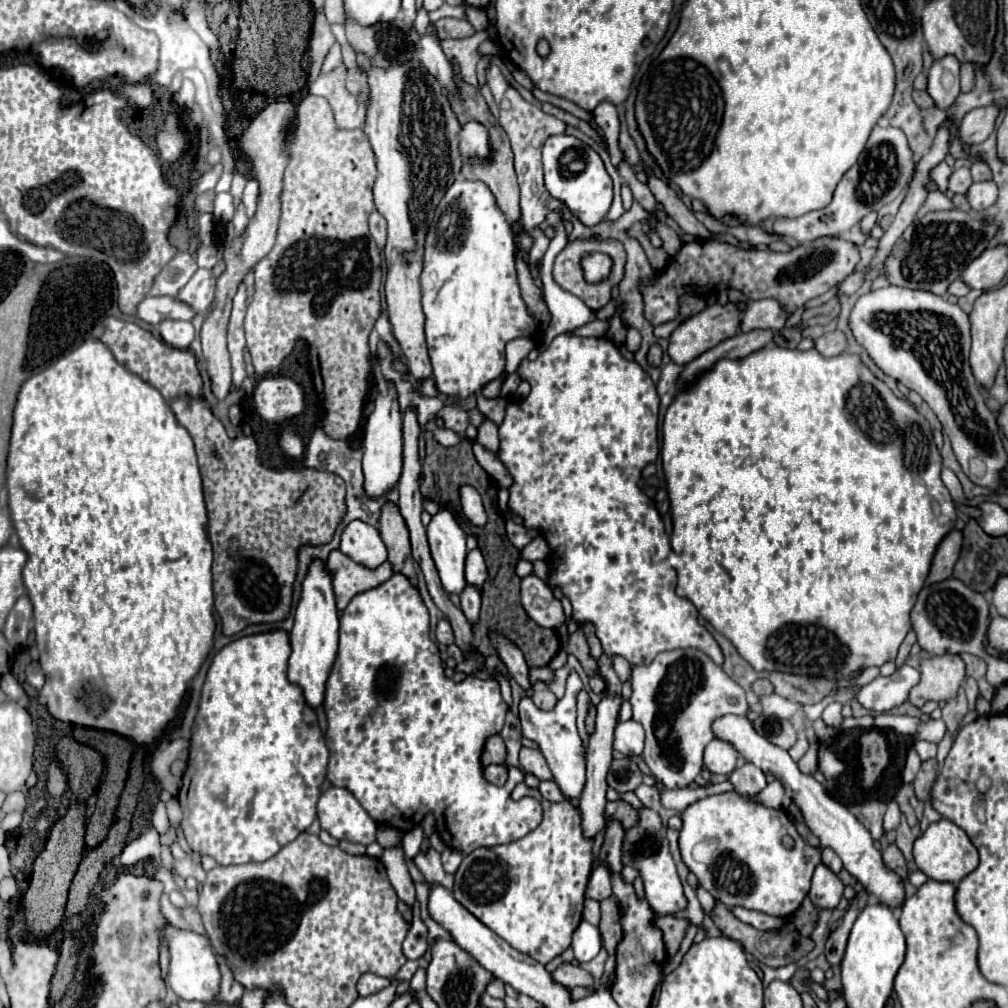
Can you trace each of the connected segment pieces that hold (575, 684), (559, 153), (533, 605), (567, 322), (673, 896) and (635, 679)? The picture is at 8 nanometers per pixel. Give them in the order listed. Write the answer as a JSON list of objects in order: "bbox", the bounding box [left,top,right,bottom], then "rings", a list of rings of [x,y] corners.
[{"bbox":[519,672,585,800],"rings":[[[571,672],[567,680],[565,696],[559,700],[559,704],[553,710],[549,712],[539,710],[529,696],[523,696],[519,702],[519,720],[521,720],[523,736],[539,744],[557,786],[567,798],[573,798],[573,800],[577,798],[577,794],[581,794],[581,786],[585,784],[585,750],[575,726],[575,718],[577,718],[575,704],[577,704],[577,694],[581,692],[581,688],[583,688],[581,678],[577,676],[577,672]]]},{"bbox":[543,134,613,226],"rings":[[[569,134],[549,136],[543,144],[543,170],[549,194],[561,200],[585,226],[595,226],[607,216],[613,200],[613,180],[591,146]]]},{"bbox":[521,576,565,628],"rings":[[[525,576],[521,580],[521,604],[529,618],[543,628],[557,628],[565,622],[561,602],[537,576]]]},{"bbox":[541,210,597,340],"rings":[[[553,210],[553,212],[547,214],[547,218],[545,218],[545,222],[543,222],[543,228],[549,228],[549,226],[555,230],[555,236],[551,238],[551,244],[549,244],[549,248],[547,248],[545,256],[543,256],[543,262],[541,262],[541,282],[543,282],[543,298],[545,298],[545,304],[547,304],[549,312],[551,312],[551,324],[549,324],[549,328],[545,330],[545,338],[547,338],[547,340],[553,340],[555,336],[559,336],[559,334],[563,334],[563,332],[573,332],[575,328],[585,326],[587,322],[595,320],[597,316],[595,316],[595,312],[593,312],[591,308],[585,306],[583,300],[579,300],[579,298],[573,296],[571,292],[565,292],[563,288],[559,288],[559,286],[555,284],[555,280],[553,280],[553,276],[551,276],[553,260],[555,260],[555,256],[557,256],[557,254],[565,248],[565,244],[567,244],[567,232],[565,232],[565,226],[563,226],[563,214],[561,214],[559,210]]]},{"bbox":[623,808,687,914],"rings":[[[639,808],[637,810],[637,824],[633,828],[625,828],[623,838],[623,866],[631,866],[639,872],[643,886],[645,886],[645,898],[655,914],[675,914],[685,910],[687,898],[683,894],[681,880],[677,876],[675,862],[669,852],[669,840],[667,840],[667,828],[663,826],[659,814],[651,808]]]},{"bbox":[631,648,755,788],"rings":[[[677,648],[677,652],[659,652],[655,660],[647,666],[633,666],[633,676],[631,676],[631,686],[633,686],[633,696],[631,696],[631,706],[633,706],[633,720],[639,722],[645,728],[645,750],[643,750],[643,760],[647,762],[649,770],[653,772],[655,780],[663,782],[665,788],[685,788],[689,782],[693,782],[701,770],[703,770],[703,750],[705,746],[715,738],[715,732],[711,724],[725,716],[725,714],[735,714],[735,716],[745,716],[749,720],[755,718],[753,710],[747,704],[745,690],[731,680],[721,666],[717,666],[703,650],[697,648]]]}]

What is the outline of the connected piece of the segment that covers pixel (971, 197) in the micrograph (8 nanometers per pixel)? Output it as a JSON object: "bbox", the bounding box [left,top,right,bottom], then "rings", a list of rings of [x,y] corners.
{"bbox":[967,180,997,210],"rings":[[[993,180],[975,182],[967,192],[967,202],[973,210],[985,210],[997,202],[997,184]]]}

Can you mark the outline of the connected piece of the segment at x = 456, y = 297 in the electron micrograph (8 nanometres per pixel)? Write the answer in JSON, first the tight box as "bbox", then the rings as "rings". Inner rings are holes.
{"bbox":[421,180,535,400],"rings":[[[455,180],[439,202],[427,232],[421,288],[433,378],[445,396],[461,400],[499,378],[505,368],[505,344],[535,330],[519,294],[509,222],[483,182]]]}

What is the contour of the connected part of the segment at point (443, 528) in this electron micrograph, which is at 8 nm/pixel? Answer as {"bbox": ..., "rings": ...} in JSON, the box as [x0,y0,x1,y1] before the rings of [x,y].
{"bbox":[427,510,467,594],"rings":[[[441,510],[433,516],[433,520],[427,526],[427,538],[443,590],[447,594],[461,594],[467,586],[463,576],[467,536],[455,522],[453,514],[449,514],[449,510]]]}

